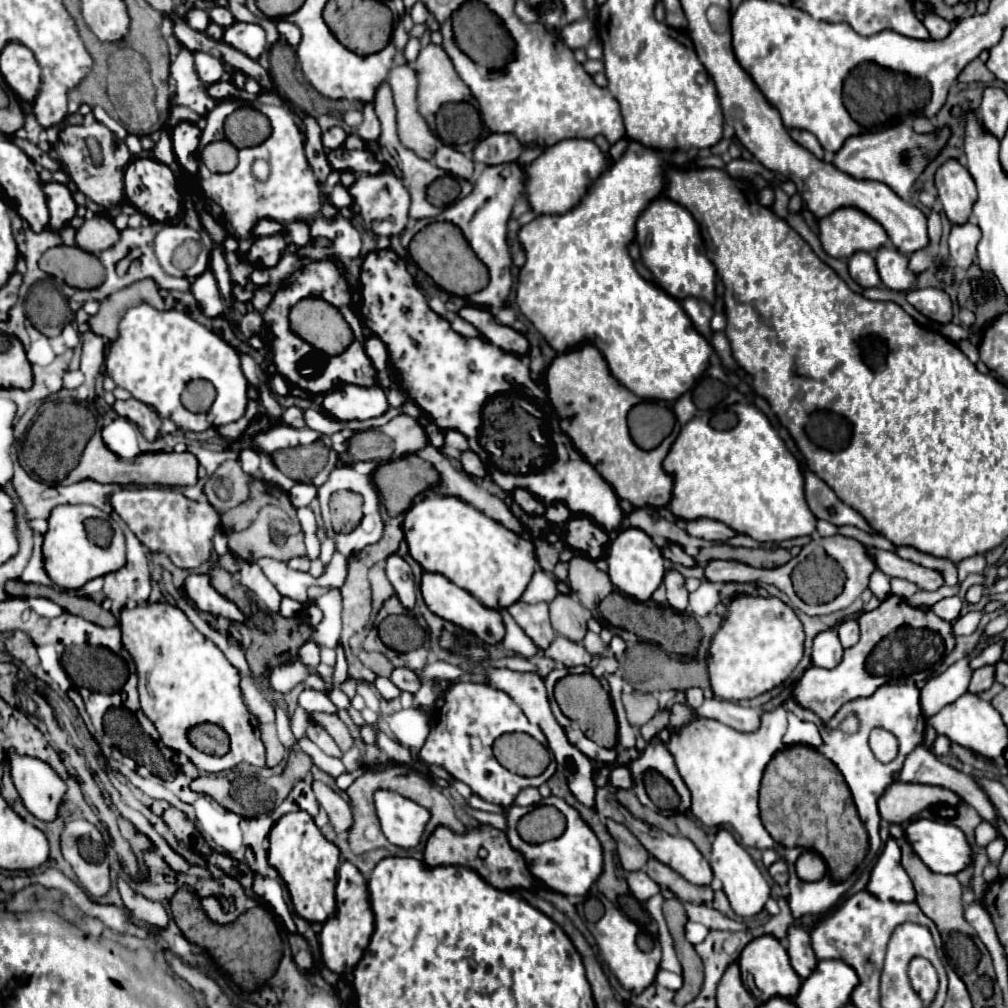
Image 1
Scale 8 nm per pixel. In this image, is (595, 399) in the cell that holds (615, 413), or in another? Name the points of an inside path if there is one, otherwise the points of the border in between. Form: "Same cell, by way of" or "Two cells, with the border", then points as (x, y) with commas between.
Same cell, by way of (600, 412)

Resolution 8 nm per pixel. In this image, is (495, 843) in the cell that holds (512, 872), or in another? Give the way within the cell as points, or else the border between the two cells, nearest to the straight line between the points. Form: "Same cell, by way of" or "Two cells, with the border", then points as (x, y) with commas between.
Same cell, by way of (508, 857)

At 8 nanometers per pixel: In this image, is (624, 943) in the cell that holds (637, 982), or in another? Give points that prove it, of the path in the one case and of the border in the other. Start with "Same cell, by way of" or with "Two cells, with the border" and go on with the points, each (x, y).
Same cell, by way of (636, 963)

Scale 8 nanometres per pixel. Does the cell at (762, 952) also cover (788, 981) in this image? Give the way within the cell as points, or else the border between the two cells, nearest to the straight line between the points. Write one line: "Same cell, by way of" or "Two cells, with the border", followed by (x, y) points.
Same cell, by way of (786, 980)

